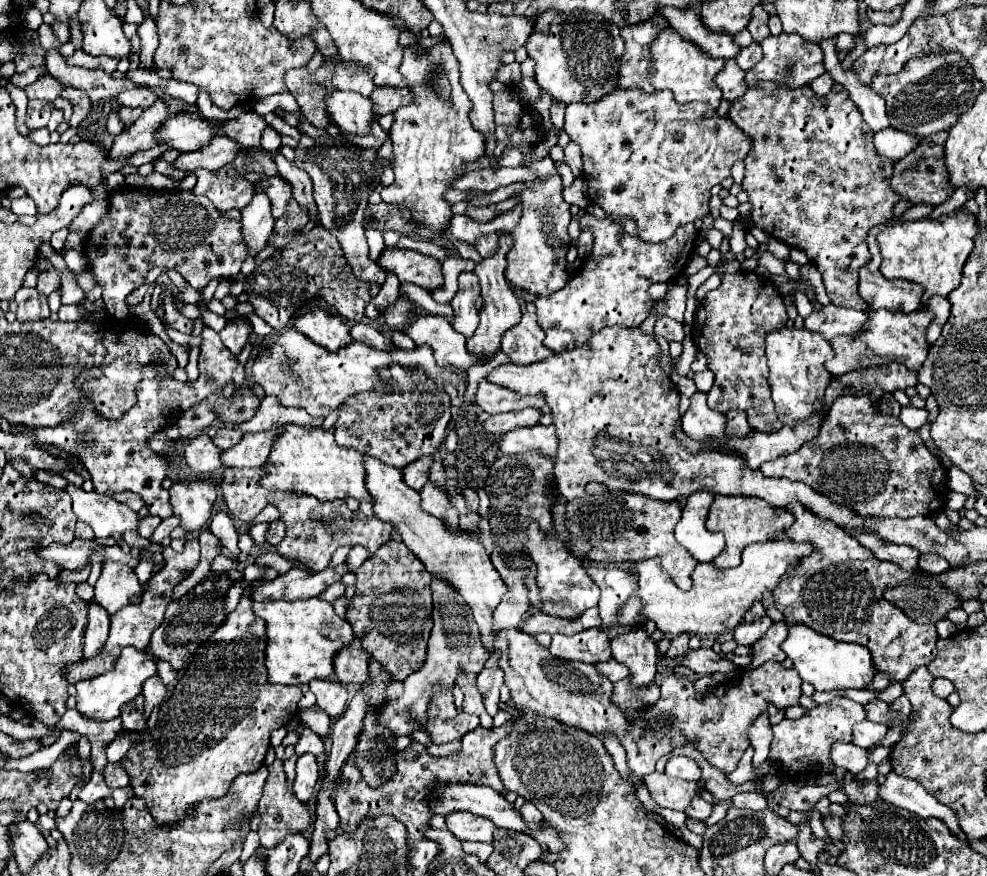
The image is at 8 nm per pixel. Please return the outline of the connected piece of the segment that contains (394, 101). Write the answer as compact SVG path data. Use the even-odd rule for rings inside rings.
M376 87L370 97L372 97L372 103L374 103L376 115L394 113L398 107L408 105L412 101L408 97L408 91L400 89L400 87Z

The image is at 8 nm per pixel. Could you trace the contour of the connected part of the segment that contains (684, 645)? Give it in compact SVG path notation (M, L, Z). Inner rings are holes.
M678 635L678 637L672 637L672 643L670 643L670 649L668 649L668 657L674 659L674 657L682 657L686 651L688 651L688 641L690 641L690 635Z

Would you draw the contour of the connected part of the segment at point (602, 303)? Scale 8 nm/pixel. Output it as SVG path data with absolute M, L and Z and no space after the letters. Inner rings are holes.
M582 215L580 225L590 225L590 229L594 233L592 255L584 261L582 269L578 269L574 273L574 277L568 279L564 289L552 293L550 297L538 297L538 301L536 301L538 323L546 333L544 345L550 347L556 353L572 351L572 349L584 345L594 333L598 333L606 325L640 327L642 321L648 317L648 309L650 309L650 301L652 301L648 297L646 289L652 283L676 279L680 275L680 271L684 269L686 259L688 259L688 251L690 251L690 247L686 243L678 243L678 235L674 235L672 239L662 241L662 243L646 243L640 237L624 233L622 227L616 221L608 219L608 217L606 219L596 219L592 215Z

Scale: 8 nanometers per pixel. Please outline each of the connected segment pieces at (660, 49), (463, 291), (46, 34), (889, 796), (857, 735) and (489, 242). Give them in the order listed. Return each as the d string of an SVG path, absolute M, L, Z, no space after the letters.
M666 27L658 33L658 37L650 45L652 53L652 75L650 83L654 89L670 89L674 93L674 101L684 105L692 101L704 101L712 107L718 107L722 101L722 91L714 83L716 73L724 67L724 59L712 59L706 51L700 51L694 43L688 43L686 39L680 39L672 27Z
M468 271L460 273L460 289L450 305L454 309L452 327L460 331L460 335L464 335L466 339L470 339L478 327L478 311L474 307L478 295L480 295L478 277Z
M46 23L40 25L38 35L40 35L40 45L42 45L44 49L60 49L60 47L62 47L62 43L58 43L58 39L56 39L52 27L46 25Z
M890 771L886 775L886 781L880 785L878 795L902 809L912 811L914 815L922 817L922 819L930 819L936 817L940 821L944 821L952 833L958 831L958 815L956 811L952 811L950 807L938 803L920 783L916 783L914 779L904 779L902 775L896 775L894 771Z
M872 721L856 723L856 727L852 731L852 743L856 747L870 749L870 747L874 747L886 735L886 731L888 731L888 727L884 727L880 723L872 723Z
M488 233L488 235L482 235L478 241L474 241L474 249L480 253L480 257L492 257L496 253L498 237L500 233Z

